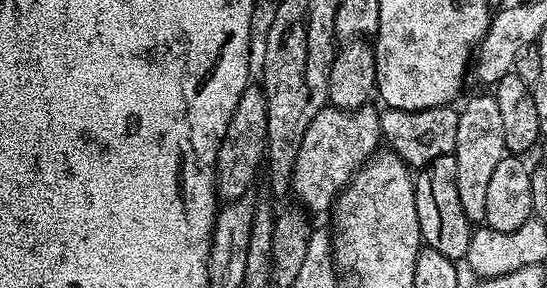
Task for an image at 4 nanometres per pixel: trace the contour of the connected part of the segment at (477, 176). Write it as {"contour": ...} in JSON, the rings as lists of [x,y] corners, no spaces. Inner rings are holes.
{"contour":[[[495,96],[472,97],[459,110],[458,143],[455,159],[458,163],[456,186],[458,197],[462,199],[462,209],[466,211],[469,221],[483,222],[486,215],[486,186],[490,183],[494,167],[506,156],[504,136],[502,135],[502,115],[498,112]]]}

